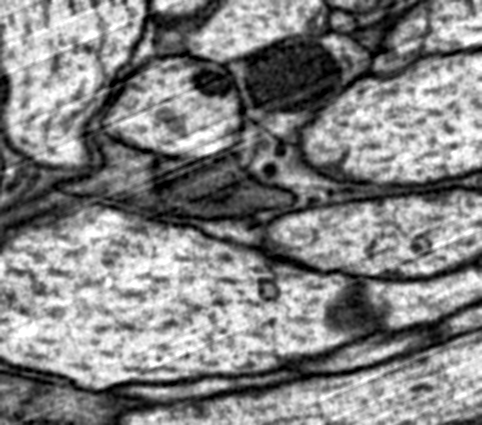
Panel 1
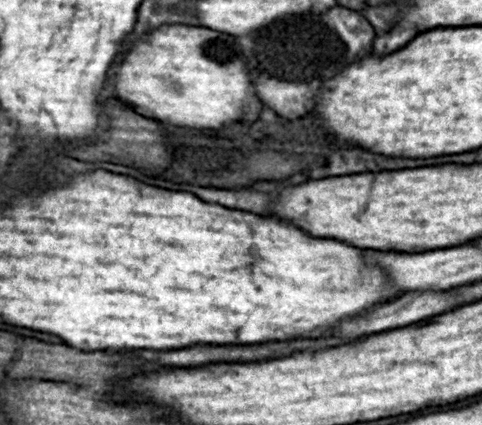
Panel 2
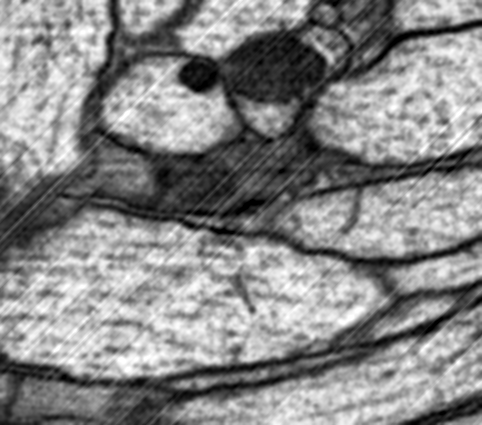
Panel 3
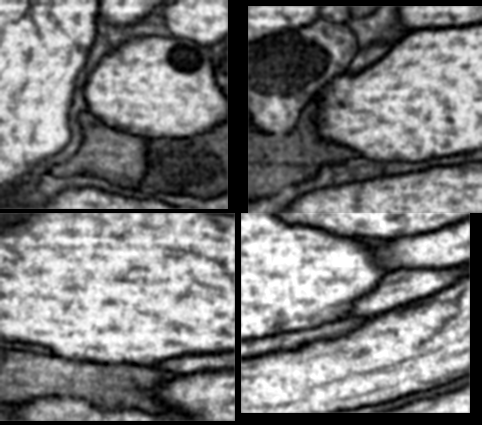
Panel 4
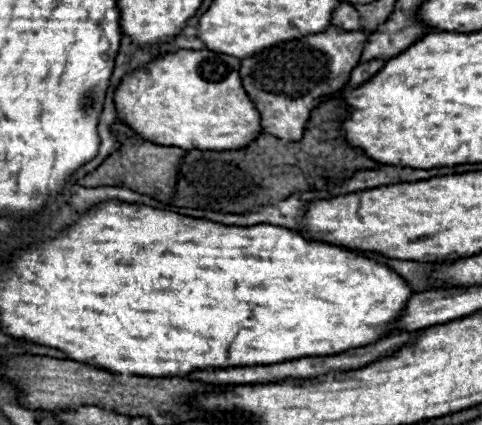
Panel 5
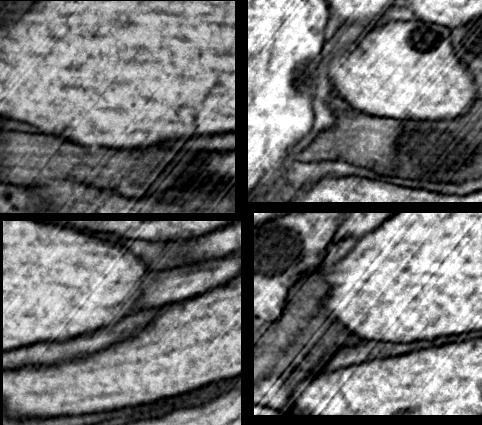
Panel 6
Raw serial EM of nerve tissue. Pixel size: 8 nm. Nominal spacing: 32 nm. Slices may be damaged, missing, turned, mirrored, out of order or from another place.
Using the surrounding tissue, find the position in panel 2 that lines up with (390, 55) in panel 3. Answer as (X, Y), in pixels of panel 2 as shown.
(415, 46)

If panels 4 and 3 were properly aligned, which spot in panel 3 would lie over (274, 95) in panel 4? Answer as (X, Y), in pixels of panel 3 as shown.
(270, 103)

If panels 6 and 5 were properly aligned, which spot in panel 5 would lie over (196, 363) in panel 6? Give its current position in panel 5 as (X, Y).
(459, 385)

